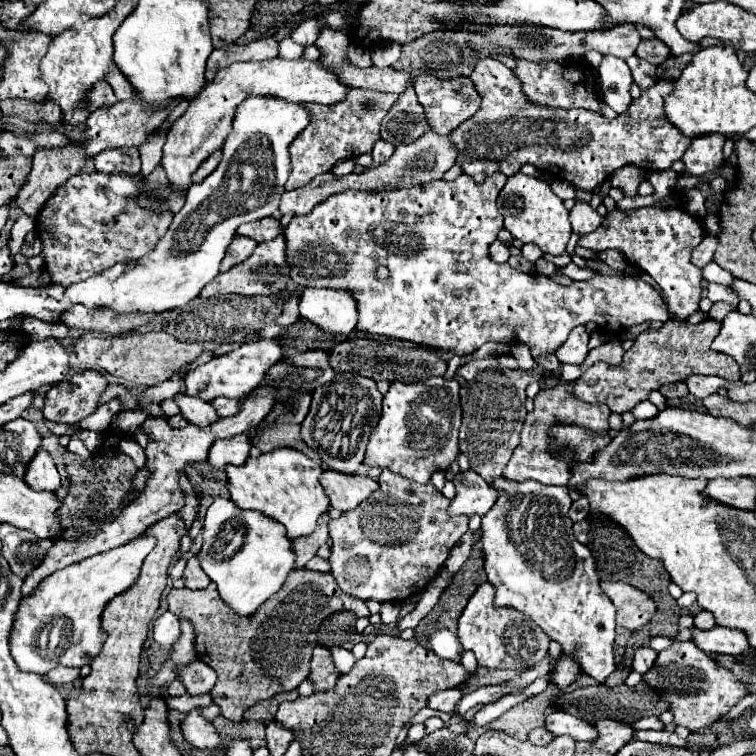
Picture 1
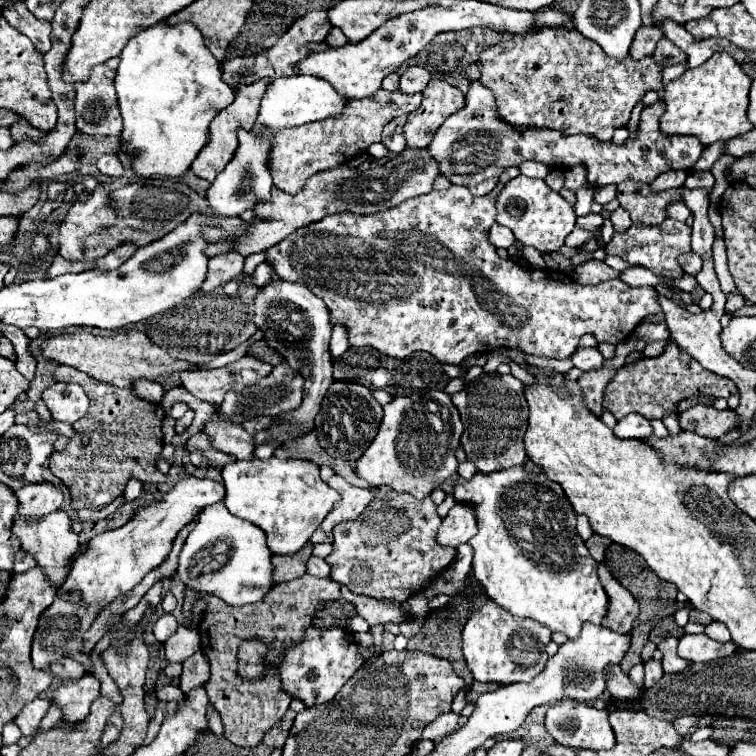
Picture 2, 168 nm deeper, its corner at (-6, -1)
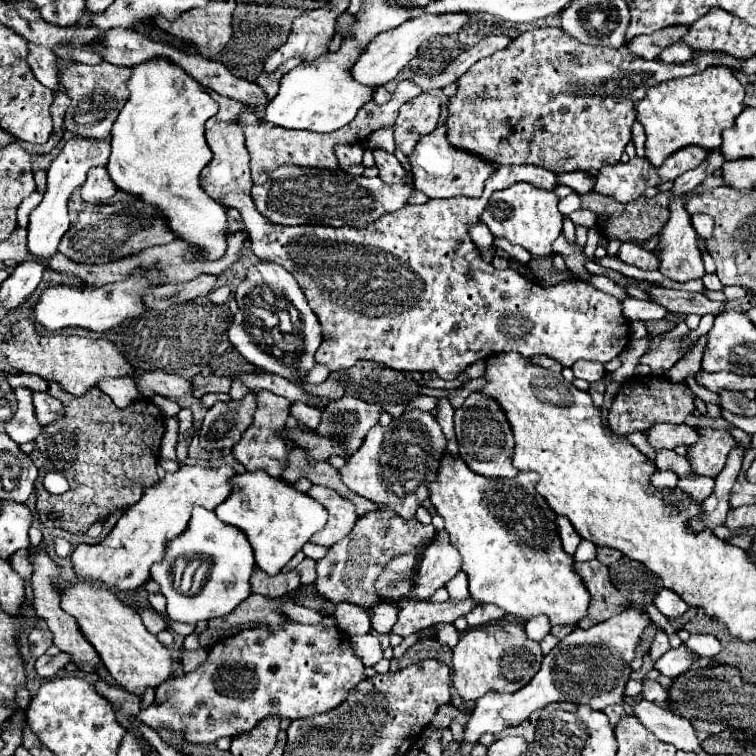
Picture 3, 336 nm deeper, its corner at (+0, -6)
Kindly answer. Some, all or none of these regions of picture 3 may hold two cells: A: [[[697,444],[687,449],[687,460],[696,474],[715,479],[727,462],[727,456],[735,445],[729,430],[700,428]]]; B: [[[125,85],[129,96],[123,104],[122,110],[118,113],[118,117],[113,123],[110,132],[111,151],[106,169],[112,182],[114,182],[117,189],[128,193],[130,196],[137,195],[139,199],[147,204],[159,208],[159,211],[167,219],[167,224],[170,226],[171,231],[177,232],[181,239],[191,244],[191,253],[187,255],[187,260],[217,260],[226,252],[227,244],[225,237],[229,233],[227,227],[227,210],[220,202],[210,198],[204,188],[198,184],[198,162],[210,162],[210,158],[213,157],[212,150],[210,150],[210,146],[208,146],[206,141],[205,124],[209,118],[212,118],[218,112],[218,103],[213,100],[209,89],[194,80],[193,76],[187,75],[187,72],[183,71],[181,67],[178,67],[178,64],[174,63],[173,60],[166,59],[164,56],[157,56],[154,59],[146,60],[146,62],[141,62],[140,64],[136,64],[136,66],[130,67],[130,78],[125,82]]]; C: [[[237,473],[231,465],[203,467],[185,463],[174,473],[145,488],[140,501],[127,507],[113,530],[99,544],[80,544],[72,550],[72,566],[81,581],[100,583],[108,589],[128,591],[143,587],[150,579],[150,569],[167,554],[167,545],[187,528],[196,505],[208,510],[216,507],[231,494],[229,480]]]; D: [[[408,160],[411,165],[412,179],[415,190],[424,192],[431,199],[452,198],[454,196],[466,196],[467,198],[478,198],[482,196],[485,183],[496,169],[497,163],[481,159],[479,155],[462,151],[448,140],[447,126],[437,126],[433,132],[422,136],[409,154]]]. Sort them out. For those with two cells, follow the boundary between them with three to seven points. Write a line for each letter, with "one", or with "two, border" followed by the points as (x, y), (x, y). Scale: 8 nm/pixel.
A: one
B: one
C: one
D: one

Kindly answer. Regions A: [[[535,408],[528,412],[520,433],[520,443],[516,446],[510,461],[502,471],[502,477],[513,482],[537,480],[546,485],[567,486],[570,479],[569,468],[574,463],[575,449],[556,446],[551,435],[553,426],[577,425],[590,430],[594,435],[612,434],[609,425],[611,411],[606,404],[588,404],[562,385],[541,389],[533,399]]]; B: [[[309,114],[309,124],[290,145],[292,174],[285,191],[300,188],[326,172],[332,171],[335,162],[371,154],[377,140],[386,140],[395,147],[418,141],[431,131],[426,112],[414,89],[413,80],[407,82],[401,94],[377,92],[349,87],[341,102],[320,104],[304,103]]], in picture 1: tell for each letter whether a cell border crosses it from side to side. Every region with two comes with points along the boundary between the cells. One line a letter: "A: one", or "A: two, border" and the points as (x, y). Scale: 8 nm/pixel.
A: one
B: two, border (399, 95), (381, 119), (379, 127), (381, 138)

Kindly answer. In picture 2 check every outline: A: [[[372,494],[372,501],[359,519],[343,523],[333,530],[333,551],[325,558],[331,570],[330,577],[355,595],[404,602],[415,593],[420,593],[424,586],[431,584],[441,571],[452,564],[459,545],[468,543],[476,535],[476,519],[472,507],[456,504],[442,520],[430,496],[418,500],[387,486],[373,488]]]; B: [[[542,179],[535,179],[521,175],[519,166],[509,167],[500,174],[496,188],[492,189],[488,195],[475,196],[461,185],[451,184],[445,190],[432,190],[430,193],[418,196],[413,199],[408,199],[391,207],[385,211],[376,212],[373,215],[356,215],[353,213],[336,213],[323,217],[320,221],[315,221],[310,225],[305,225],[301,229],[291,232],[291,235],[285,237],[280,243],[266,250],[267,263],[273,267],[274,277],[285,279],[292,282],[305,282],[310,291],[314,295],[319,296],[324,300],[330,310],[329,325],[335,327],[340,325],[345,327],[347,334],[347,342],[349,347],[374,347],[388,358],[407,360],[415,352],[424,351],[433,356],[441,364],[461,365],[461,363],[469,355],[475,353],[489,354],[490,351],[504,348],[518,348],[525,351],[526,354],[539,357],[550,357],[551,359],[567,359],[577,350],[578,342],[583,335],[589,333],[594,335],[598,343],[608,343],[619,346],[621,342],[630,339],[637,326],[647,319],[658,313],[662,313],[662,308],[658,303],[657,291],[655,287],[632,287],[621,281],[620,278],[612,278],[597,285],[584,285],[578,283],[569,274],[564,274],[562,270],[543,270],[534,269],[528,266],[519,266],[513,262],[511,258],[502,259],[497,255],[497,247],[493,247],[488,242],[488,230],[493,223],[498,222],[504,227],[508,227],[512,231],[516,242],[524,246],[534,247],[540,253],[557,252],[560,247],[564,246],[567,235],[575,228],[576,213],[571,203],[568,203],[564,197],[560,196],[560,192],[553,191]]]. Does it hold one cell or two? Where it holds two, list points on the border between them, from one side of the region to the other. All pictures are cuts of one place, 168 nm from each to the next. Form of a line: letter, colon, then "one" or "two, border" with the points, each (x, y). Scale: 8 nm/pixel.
A: two, border (442, 520), (437, 528), (435, 540), (442, 546), (448, 546), (455, 550)
B: two, border (520, 174), (514, 176), (497, 194), (494, 205), (496, 210), (495, 221)

